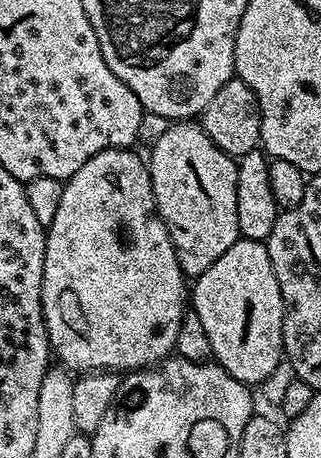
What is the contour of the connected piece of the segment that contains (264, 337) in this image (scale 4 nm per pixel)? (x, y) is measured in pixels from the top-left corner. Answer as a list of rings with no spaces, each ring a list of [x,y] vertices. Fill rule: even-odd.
[[[238,239],[234,245],[227,247],[203,275],[199,275],[191,285],[191,309],[199,315],[211,339],[212,360],[222,365],[231,376],[250,387],[256,387],[265,381],[280,365],[283,365],[285,344],[283,343],[283,295],[279,291],[279,279],[271,267],[271,255],[268,244],[259,241]]]

